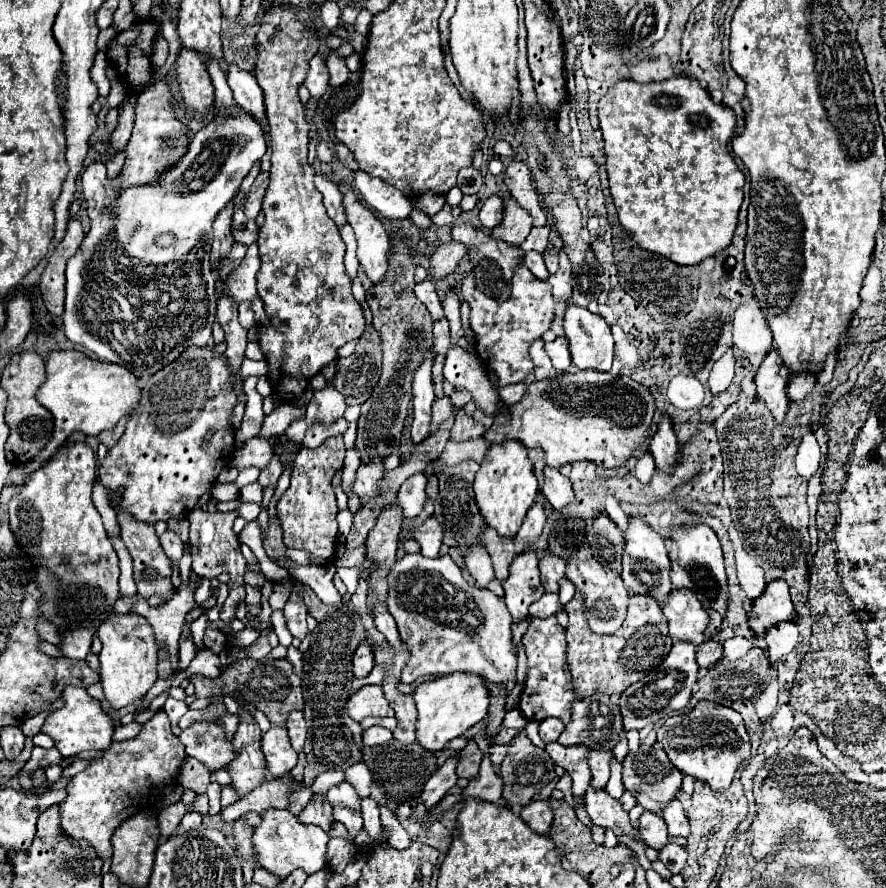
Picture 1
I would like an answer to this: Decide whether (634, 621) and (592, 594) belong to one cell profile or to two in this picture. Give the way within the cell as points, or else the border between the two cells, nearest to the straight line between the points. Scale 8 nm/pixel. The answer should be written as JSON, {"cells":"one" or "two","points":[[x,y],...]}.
{"cells":"two","points":[[576,593],[579,593],[580,597],[582,597],[584,615],[589,628],[595,634],[600,635],[614,634],[623,625],[627,615],[630,593]]}

